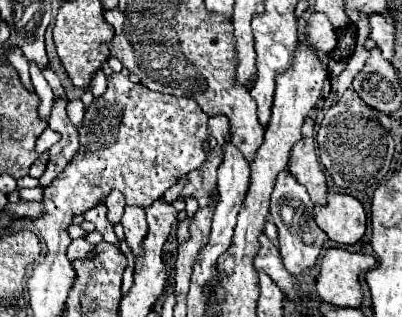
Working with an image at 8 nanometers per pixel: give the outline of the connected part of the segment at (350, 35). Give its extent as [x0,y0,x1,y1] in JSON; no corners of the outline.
[330,27,356,61]

